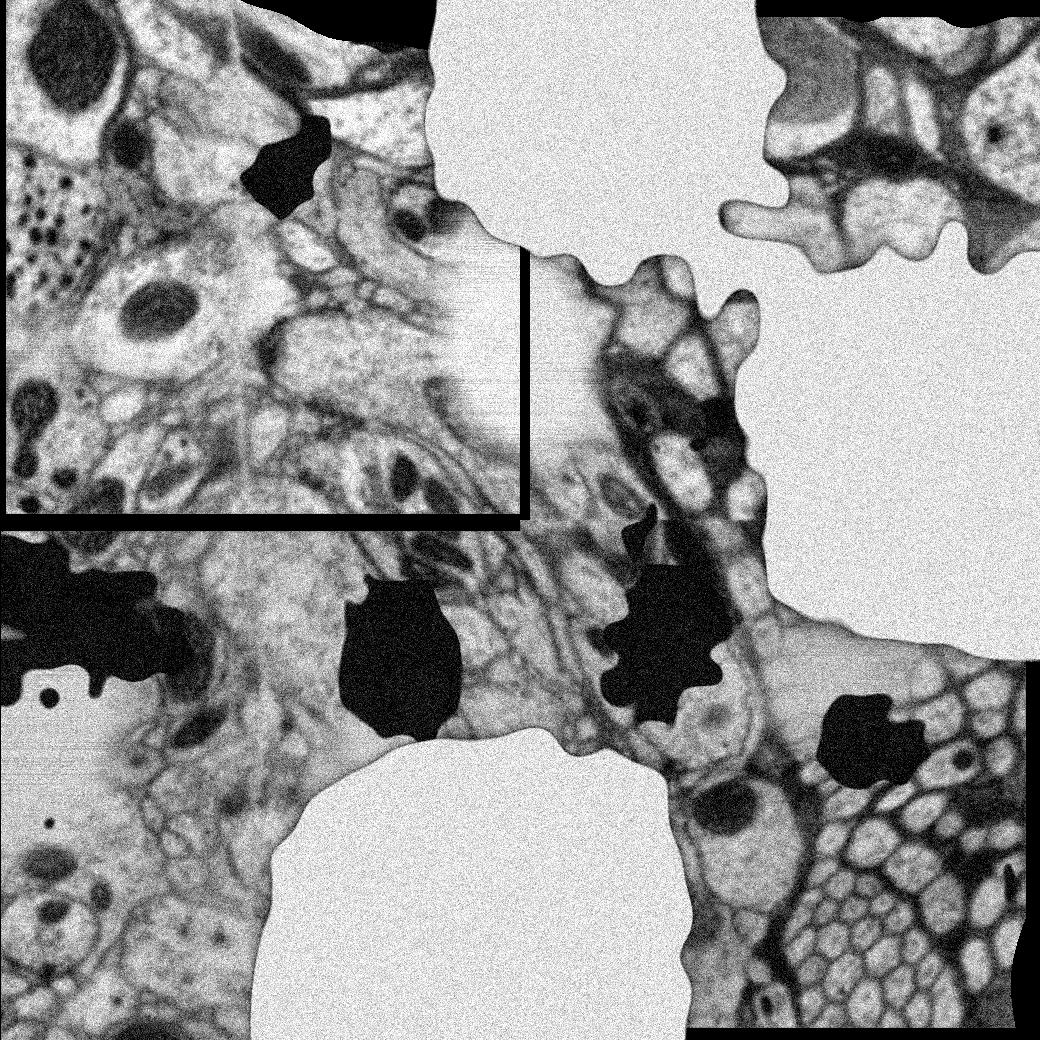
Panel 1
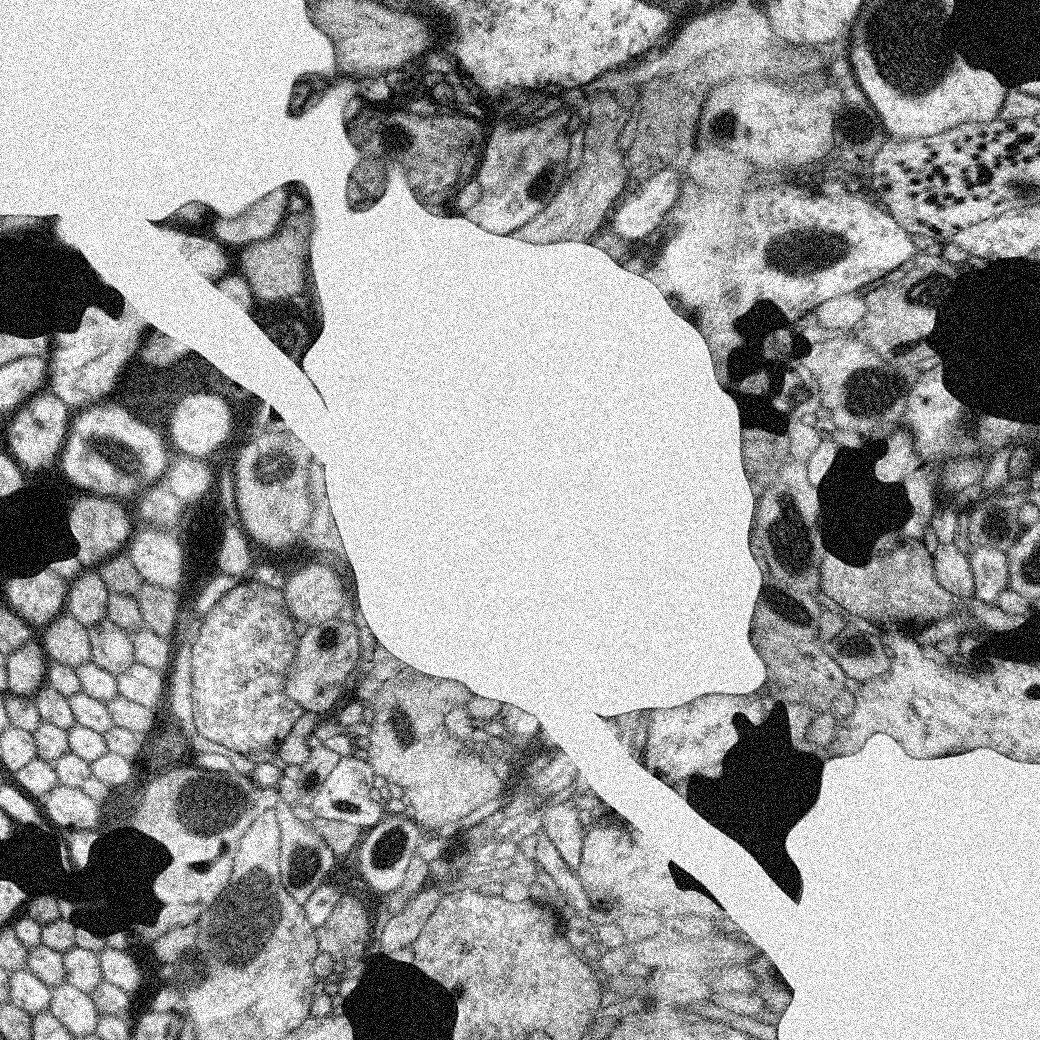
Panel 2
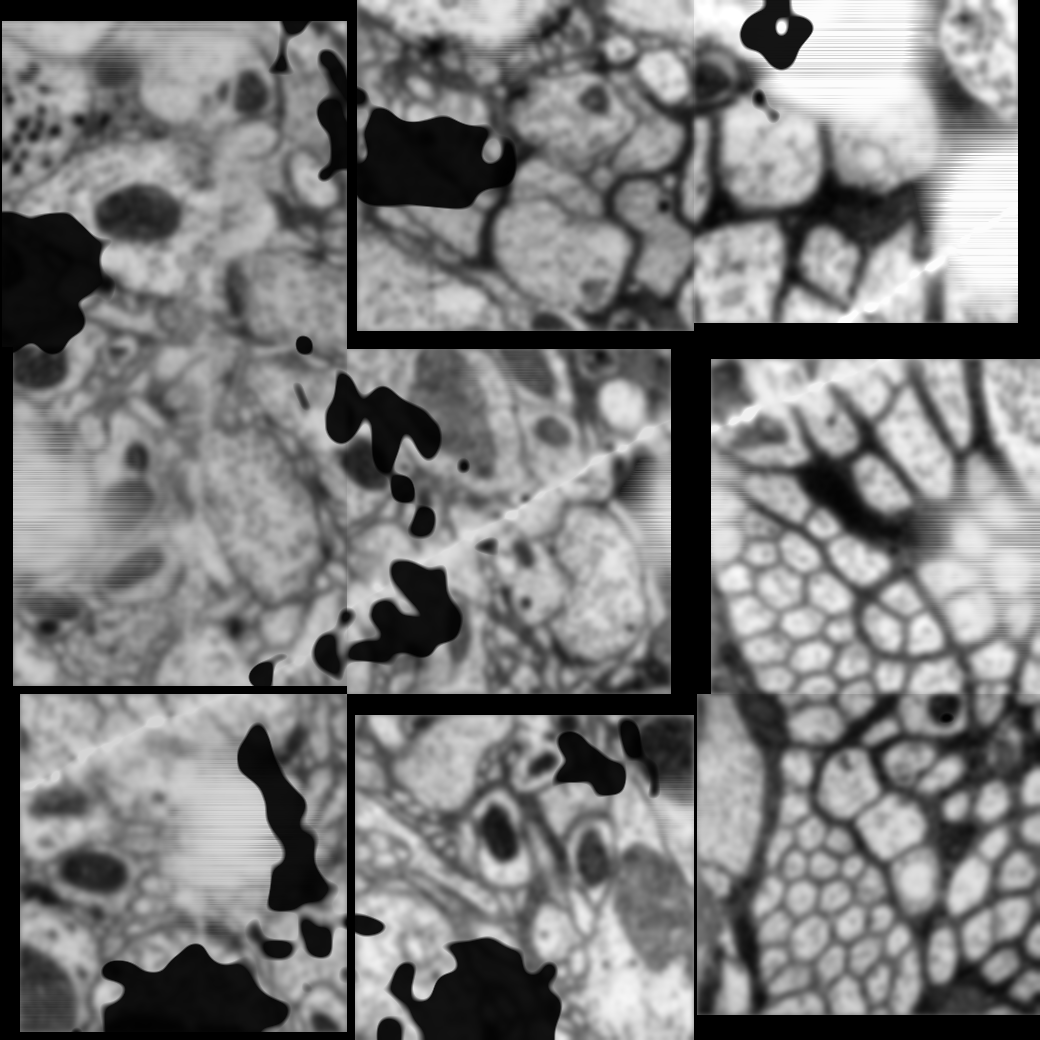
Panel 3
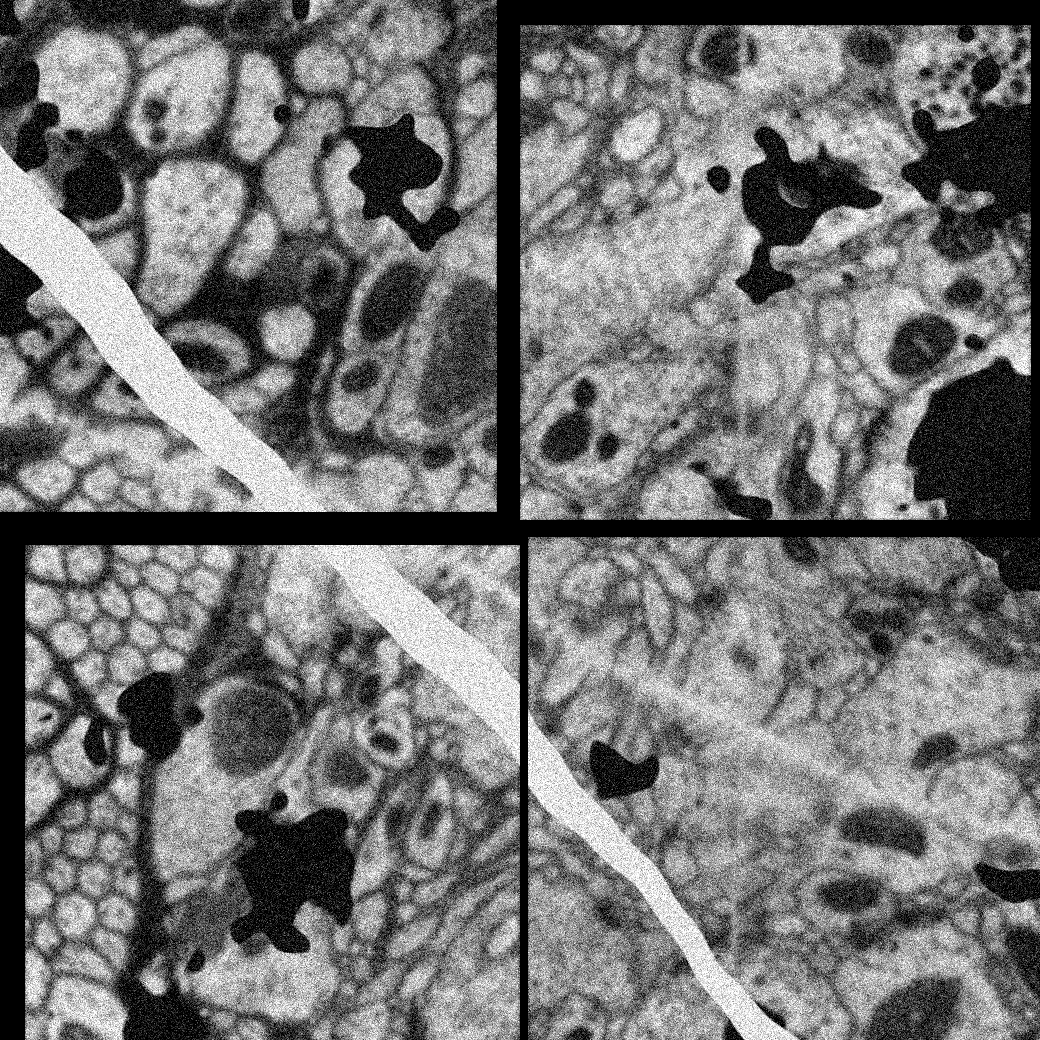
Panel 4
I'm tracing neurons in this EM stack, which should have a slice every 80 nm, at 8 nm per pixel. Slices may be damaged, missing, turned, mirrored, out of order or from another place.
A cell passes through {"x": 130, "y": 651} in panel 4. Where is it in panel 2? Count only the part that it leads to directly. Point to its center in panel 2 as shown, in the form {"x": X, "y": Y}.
{"x": 71, "y": 770}

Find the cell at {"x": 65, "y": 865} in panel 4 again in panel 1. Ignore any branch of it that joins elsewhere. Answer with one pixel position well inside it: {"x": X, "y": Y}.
{"x": 866, "y": 933}

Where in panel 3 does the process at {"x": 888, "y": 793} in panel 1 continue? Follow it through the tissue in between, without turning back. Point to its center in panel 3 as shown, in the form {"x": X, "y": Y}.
{"x": 881, "y": 734}

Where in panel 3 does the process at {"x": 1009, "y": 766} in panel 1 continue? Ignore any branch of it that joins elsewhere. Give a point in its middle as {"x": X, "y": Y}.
{"x": 991, "y": 700}

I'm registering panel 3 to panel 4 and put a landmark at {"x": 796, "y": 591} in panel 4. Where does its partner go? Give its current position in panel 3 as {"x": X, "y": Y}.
{"x": 144, "y": 597}

